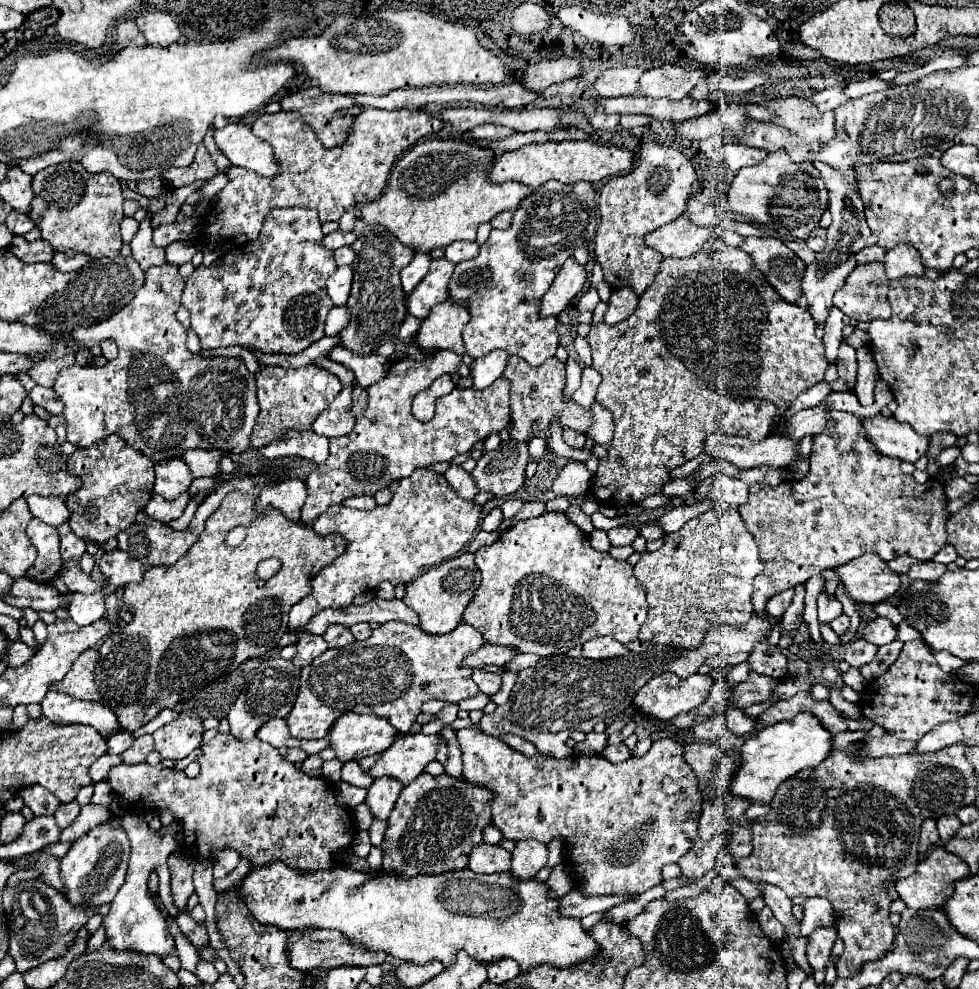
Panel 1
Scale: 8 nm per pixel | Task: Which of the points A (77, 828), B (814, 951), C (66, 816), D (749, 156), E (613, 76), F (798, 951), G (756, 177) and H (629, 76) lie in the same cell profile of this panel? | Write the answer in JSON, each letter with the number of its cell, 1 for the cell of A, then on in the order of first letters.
{"A":1,"B":2,"C":3,"D":4,"E":5,"F":6,"G":7,"H":5}

